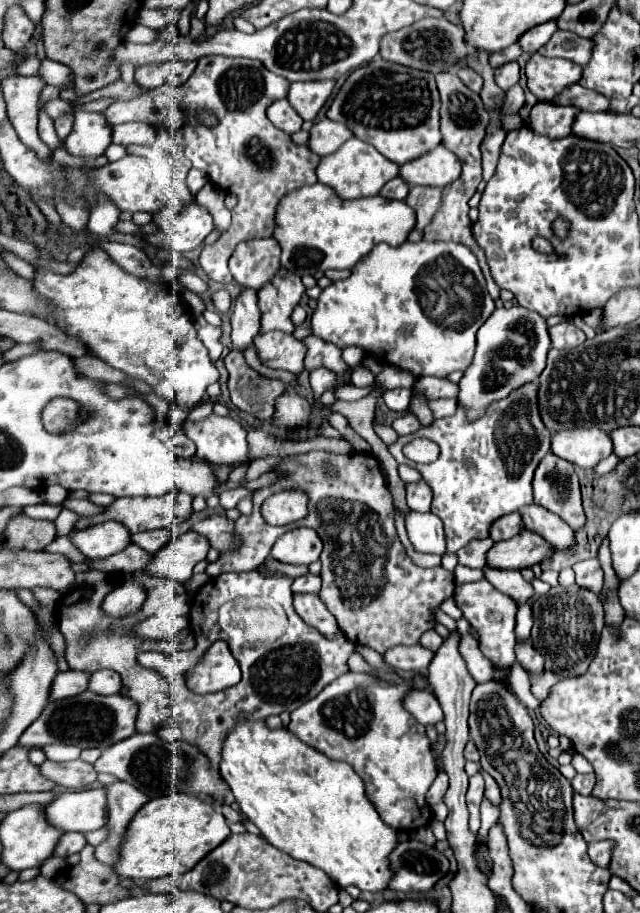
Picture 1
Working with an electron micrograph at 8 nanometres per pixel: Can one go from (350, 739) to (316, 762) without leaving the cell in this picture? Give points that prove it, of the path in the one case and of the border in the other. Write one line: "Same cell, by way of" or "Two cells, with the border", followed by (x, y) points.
Two cells, with the border (291, 732), (299, 740), (307, 744), (307, 746), (319, 750), (325, 756), (350, 764), (362, 780)

